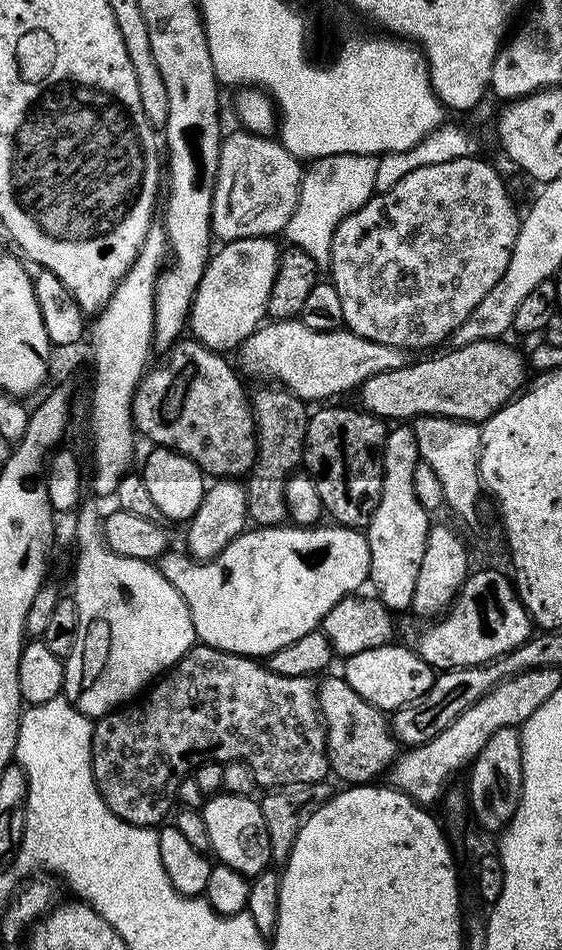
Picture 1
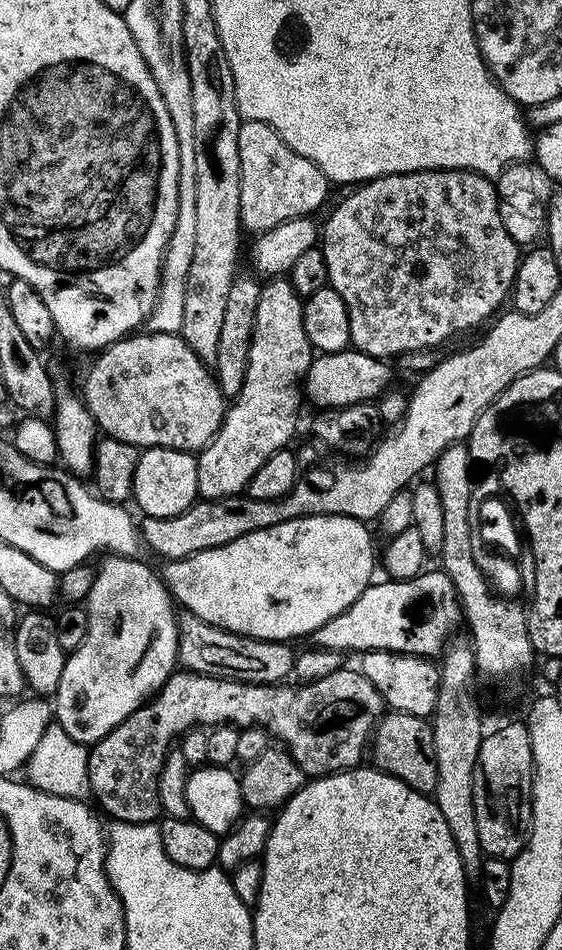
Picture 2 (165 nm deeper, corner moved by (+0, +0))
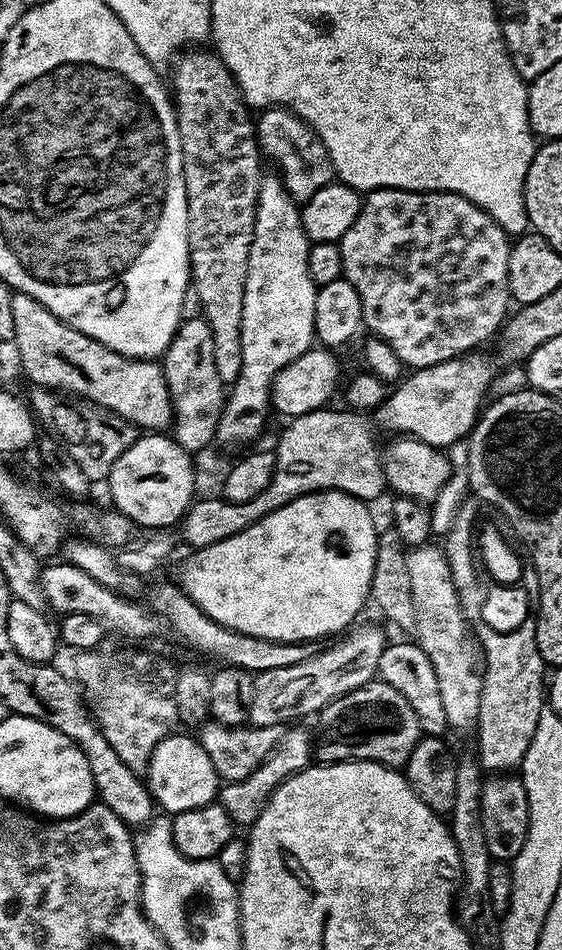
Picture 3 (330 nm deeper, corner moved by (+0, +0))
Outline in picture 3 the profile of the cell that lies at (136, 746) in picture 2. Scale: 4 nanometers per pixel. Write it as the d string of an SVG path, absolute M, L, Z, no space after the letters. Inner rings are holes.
M374 679L358 690L350 690L338 699L330 701L315 717L314 756L322 764L340 764L344 760L369 760L375 764L385 764L388 768L403 769L408 763L414 746L422 735L418 714L410 710L410 702L382 679Z

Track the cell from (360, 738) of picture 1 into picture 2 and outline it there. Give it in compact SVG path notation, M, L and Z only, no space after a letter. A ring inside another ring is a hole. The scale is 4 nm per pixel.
M395 710L381 716L380 723L372 733L370 760L379 771L406 782L406 786L425 794L435 793L438 782L438 762L434 754L432 726L425 717Z

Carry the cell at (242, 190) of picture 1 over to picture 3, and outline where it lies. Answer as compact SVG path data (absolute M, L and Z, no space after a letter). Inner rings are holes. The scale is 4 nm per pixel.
M265 108L255 117L256 126L256 145L260 147L263 159L273 164L275 171L278 173L280 180L286 186L286 190L291 194L293 200L303 202L314 198L314 194L318 194L318 190L322 190L322 186L333 183L334 173L332 171L332 159L326 150L326 146L322 146L322 138L318 138L318 134L310 125L302 118L298 118L289 110L289 108Z

